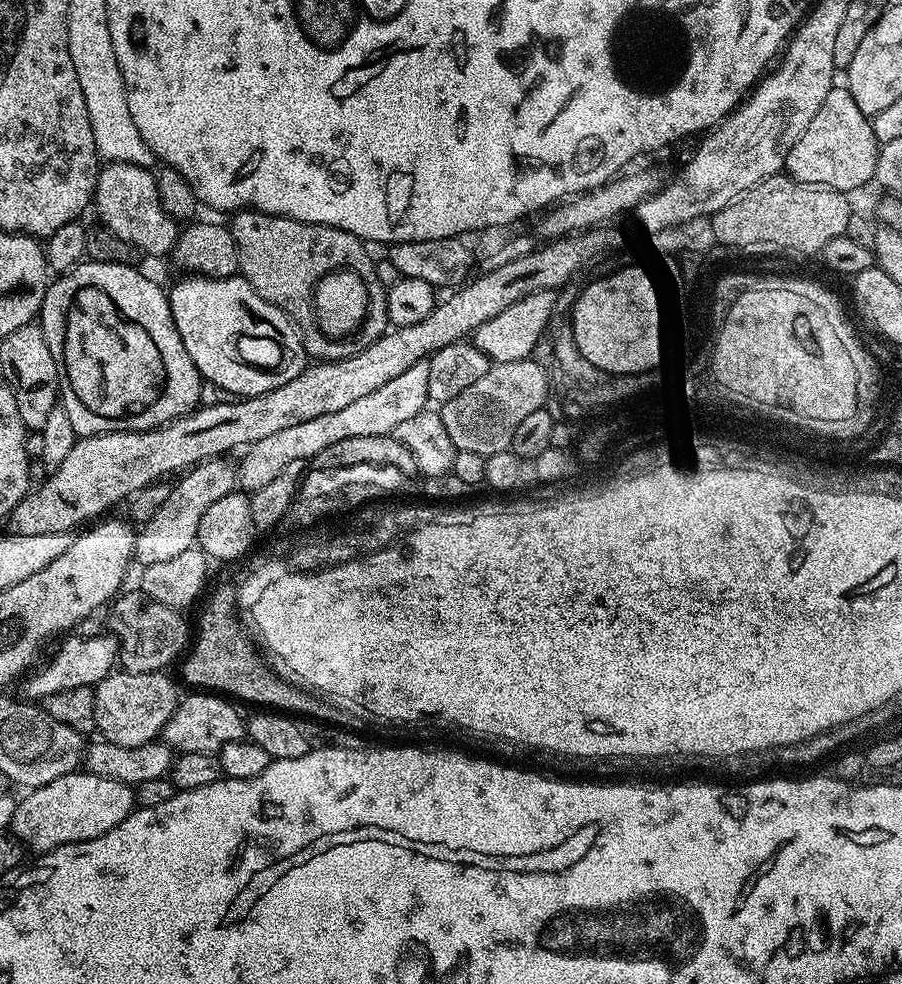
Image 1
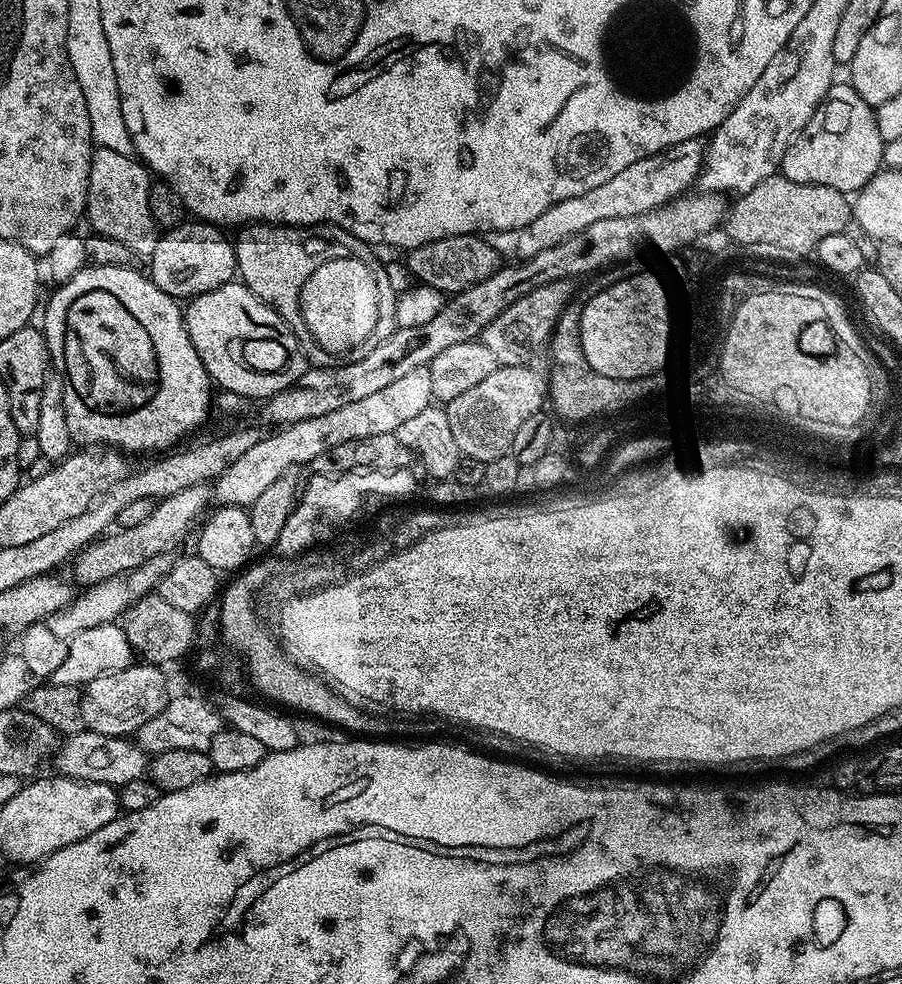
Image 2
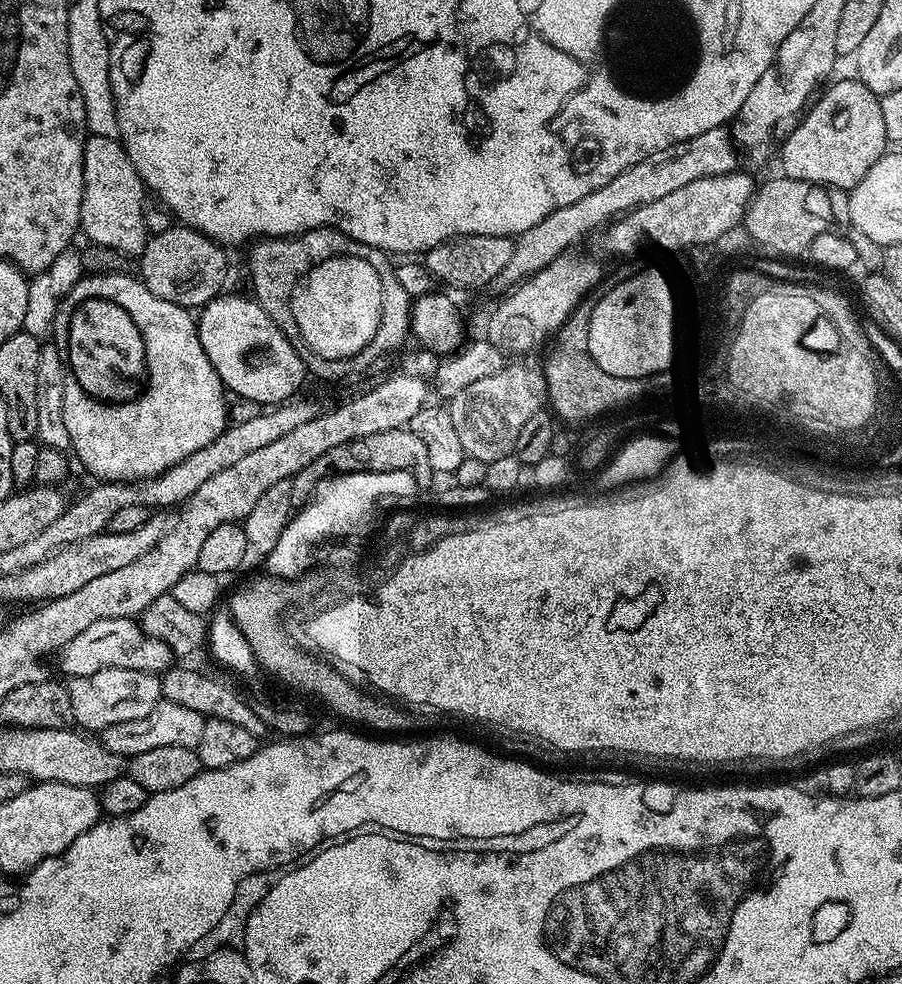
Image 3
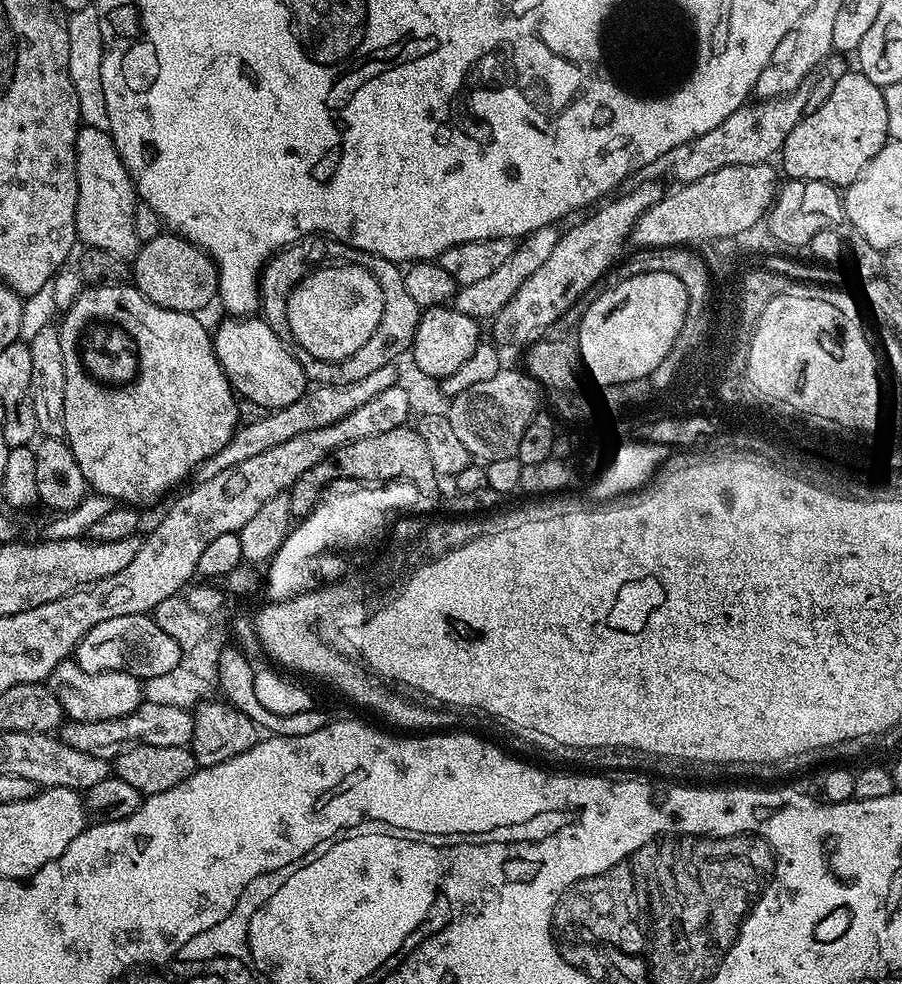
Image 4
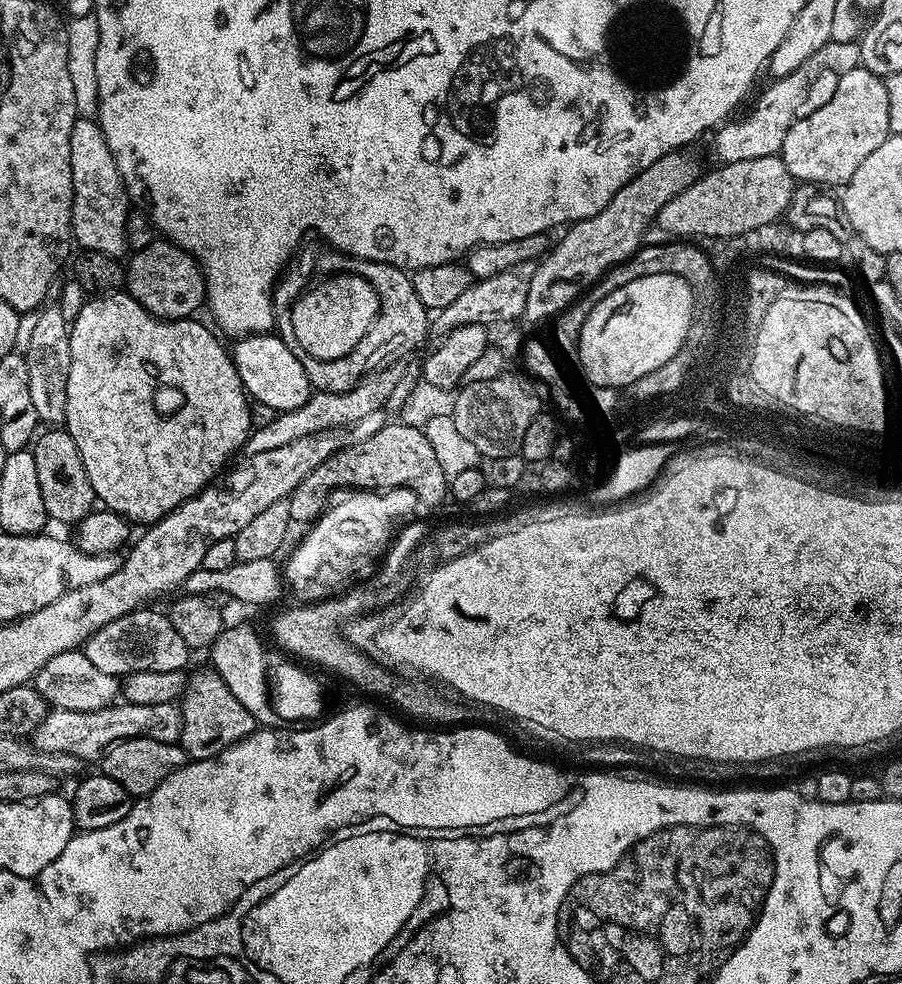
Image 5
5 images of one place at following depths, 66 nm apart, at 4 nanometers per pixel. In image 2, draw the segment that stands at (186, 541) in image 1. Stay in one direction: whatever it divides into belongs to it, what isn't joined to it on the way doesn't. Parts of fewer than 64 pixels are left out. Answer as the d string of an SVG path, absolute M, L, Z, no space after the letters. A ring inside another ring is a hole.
M207 483L195 484L188 490L170 494L170 498L159 501L156 509L140 525L112 530L97 538L93 544L88 544L76 553L71 561L70 569L72 568L77 580L75 583L82 584L80 586L91 586L103 580L114 580L133 572L150 558L171 553L171 548L191 530L192 523L194 528L197 521L201 519L200 514L207 506L208 500L210 504L213 496L213 489Z

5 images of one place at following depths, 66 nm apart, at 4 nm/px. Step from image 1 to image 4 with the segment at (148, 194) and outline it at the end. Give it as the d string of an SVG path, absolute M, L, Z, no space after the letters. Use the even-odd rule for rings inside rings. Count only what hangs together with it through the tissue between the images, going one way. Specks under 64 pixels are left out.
M81 127L76 139L76 177L76 234L79 243L101 248L129 262L135 260L142 243L138 234L134 234L134 210L138 203L136 188L105 129Z

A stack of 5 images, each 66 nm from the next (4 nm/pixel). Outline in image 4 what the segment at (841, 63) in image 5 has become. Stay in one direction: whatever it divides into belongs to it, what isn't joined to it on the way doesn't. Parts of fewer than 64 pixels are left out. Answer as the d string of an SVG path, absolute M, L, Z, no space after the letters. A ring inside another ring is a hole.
M801 86L795 92L789 92L779 98L764 98L756 102L760 104L744 104L734 110L730 118L722 121L722 126L714 126L714 130L707 134L662 154L662 158L658 158L646 169L647 175L652 178L669 176L670 179L676 180L677 185L681 185L698 182L698 178L706 178L706 174L714 174L714 170L722 170L722 166L763 164L771 161L771 156L775 152L777 155L783 149L790 130L794 130L794 126L798 126L798 122L806 115L806 109L809 107L806 89L807 87Z

